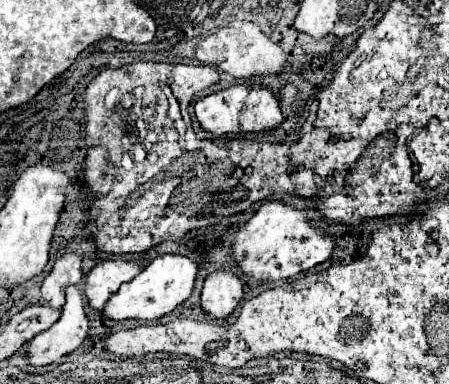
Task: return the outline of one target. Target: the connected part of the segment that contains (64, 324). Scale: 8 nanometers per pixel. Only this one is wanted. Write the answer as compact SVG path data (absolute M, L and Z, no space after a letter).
M70 286L60 320L28 344L28 364L36 368L54 364L58 358L74 352L84 342L86 334L88 318L84 314L84 296L80 286Z

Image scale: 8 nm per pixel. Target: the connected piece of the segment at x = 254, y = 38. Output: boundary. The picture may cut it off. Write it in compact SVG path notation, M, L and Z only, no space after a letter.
M234 20L228 26L220 28L218 32L210 34L196 46L196 60L208 66L218 66L220 70L232 74L240 80L250 80L254 76L266 78L266 76L280 76L286 72L286 54L278 44L274 44L254 22L242 22Z

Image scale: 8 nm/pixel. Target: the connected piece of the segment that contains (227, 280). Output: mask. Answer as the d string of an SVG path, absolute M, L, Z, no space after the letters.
M218 270L210 274L202 288L202 312L210 318L224 320L228 318L242 300L242 284L240 278L232 272Z

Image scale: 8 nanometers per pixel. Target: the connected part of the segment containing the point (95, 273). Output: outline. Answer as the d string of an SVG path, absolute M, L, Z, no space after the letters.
M120 258L96 264L88 272L84 286L84 294L88 298L90 308L102 310L106 298L110 298L112 292L116 292L124 282L130 282L138 274L140 266L136 262L124 262Z

